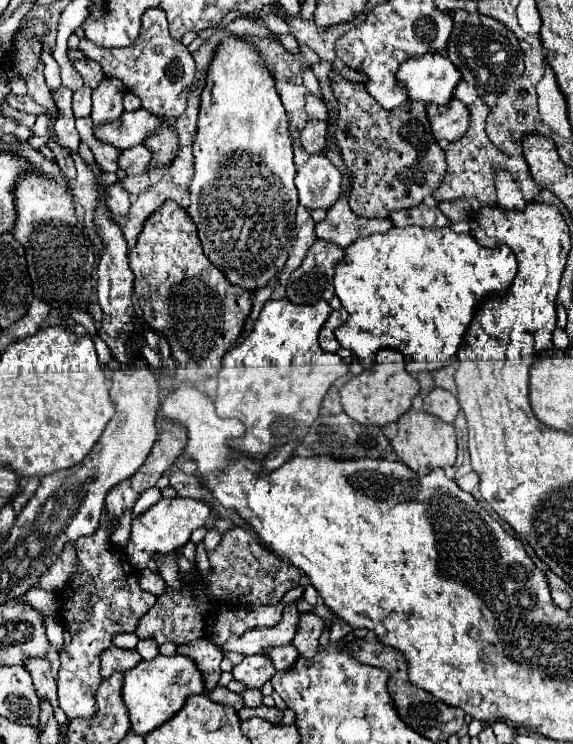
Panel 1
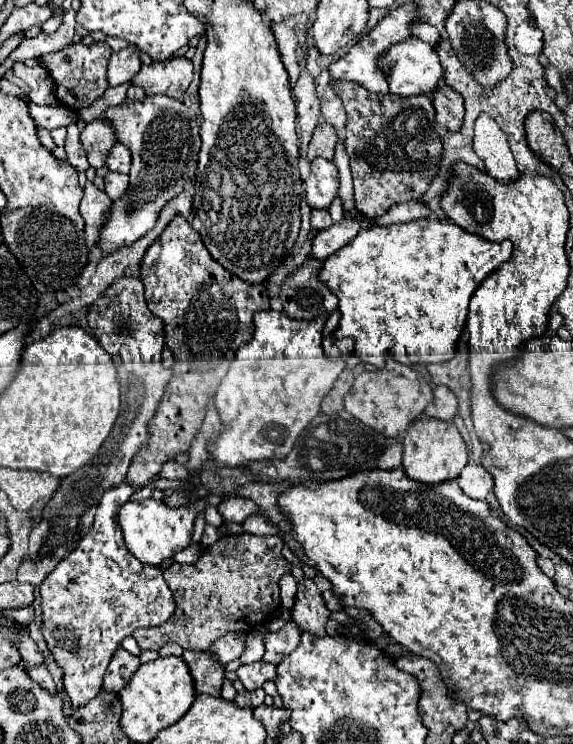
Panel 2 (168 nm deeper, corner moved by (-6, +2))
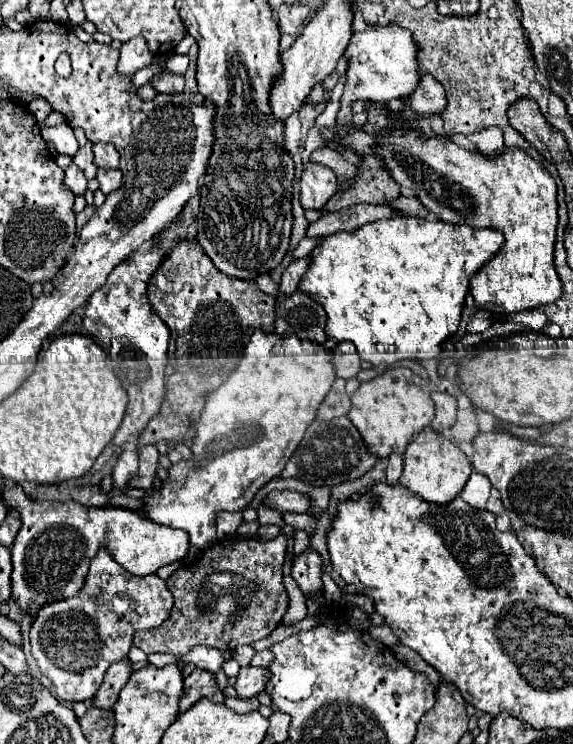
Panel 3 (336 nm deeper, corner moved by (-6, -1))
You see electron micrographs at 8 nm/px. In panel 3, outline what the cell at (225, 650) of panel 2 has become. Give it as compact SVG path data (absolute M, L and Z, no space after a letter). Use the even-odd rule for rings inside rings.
M195 646L195 648L191 648L191 652L187 652L187 656L179 658L179 664L193 664L201 670L215 674L223 666L223 656L221 656L221 650L217 650L217 648Z

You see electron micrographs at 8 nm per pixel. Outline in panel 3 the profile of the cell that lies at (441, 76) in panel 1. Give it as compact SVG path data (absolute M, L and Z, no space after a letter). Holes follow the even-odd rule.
M367 24L363 32L353 32L351 42L343 54L347 60L347 80L341 104L351 104L363 96L381 96L381 102L409 96L419 82L419 62L415 52L417 46L411 38L411 32L397 24Z

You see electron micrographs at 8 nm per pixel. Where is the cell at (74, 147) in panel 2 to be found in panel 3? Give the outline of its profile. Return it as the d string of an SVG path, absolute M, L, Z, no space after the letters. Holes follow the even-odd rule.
M71 164L67 170L65 170L65 178L63 178L63 184L77 196L83 196L85 190L87 190L87 178L83 176L83 172L79 172L79 168L75 164Z

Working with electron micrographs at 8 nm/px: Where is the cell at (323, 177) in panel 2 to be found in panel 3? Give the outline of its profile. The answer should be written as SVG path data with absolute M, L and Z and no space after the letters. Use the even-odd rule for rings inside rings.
M309 162L299 180L299 200L303 208L319 210L337 192L337 188L339 184L331 168Z

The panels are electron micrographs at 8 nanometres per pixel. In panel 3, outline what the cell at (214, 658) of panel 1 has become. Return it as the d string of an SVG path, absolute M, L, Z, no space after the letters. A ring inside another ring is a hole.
M187 664L181 668L181 674L183 674L183 696L179 700L179 712L189 710L201 698L209 698L215 704L223 704L225 696L219 690L215 676L211 672L203 672L201 668Z

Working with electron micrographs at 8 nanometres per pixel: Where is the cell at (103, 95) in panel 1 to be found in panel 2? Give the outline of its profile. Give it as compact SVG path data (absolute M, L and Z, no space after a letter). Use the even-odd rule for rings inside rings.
M127 47L119 53L113 53L107 67L107 83L109 87L117 87L123 83L131 83L133 75L141 69L141 59L137 47Z

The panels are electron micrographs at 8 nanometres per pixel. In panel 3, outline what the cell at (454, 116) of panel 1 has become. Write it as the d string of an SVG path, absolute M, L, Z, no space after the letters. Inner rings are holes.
M419 72L419 88L411 92L411 96L403 98L417 114L433 116L441 114L445 108L445 92L427 72Z

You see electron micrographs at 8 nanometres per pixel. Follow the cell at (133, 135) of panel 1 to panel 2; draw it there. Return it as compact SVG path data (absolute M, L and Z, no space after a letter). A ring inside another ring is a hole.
M99 119L85 125L85 129L81 131L81 143L87 151L89 165L99 169L107 163L109 149L115 147L119 141L115 137L115 127L107 119Z

